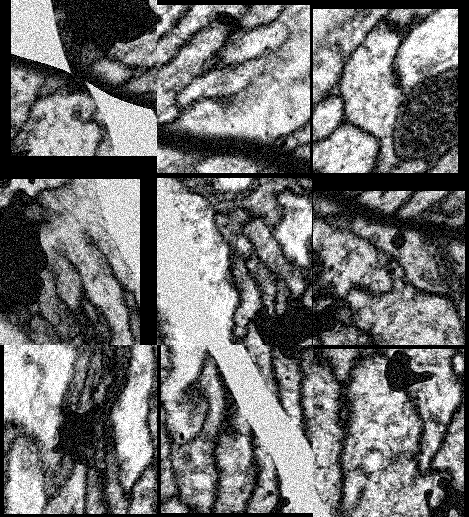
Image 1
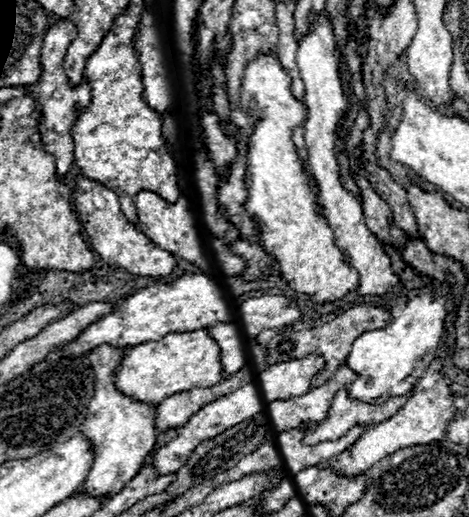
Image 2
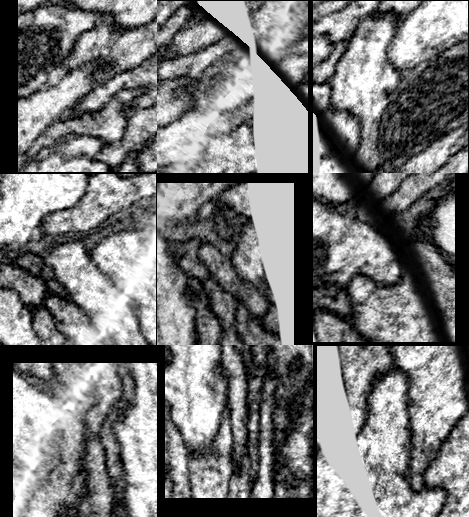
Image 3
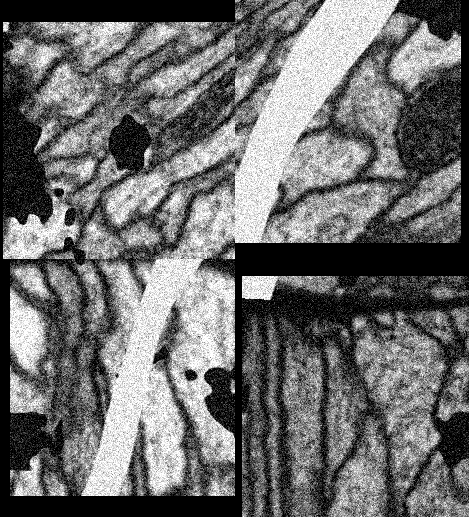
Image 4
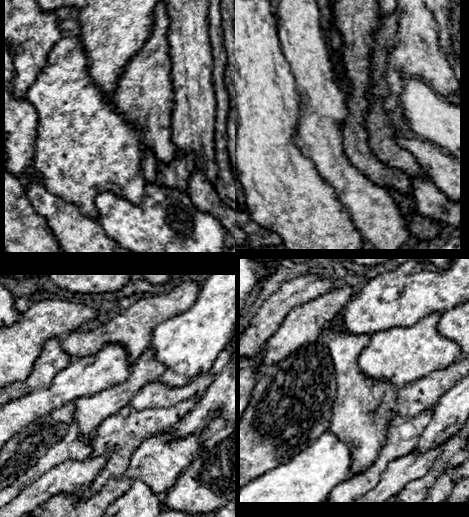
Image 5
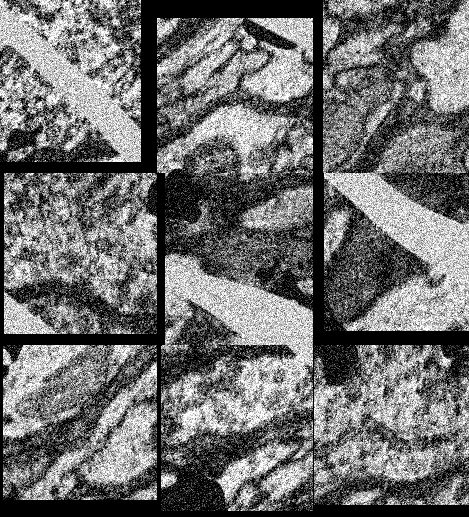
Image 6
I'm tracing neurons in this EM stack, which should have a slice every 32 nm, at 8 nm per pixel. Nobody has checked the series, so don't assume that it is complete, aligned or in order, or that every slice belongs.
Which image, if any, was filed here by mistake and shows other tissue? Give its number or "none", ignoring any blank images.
6

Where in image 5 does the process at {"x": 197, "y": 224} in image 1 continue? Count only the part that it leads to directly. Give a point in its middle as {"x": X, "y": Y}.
{"x": 260, "y": 88}

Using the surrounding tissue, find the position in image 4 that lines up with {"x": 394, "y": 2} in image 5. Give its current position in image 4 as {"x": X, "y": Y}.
{"x": 45, "y": 456}

